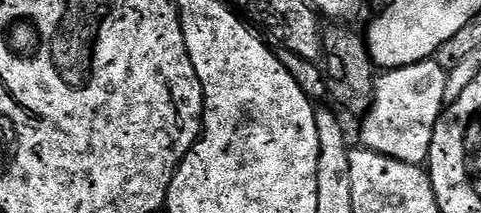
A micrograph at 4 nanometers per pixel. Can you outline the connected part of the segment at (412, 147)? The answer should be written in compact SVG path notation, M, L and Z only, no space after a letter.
M433 58L407 67L386 69L375 78L372 109L361 120L361 146L384 157L405 163L425 164L438 119L446 107L444 89L447 71Z

